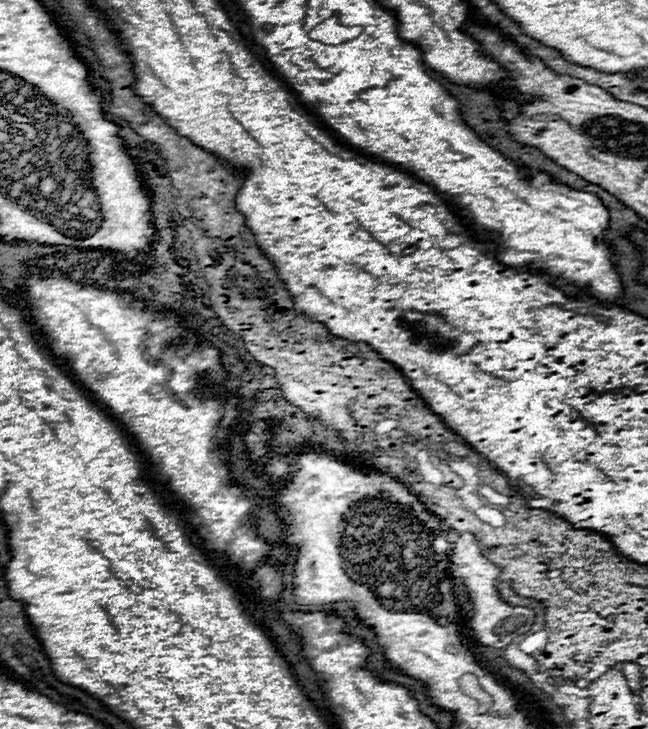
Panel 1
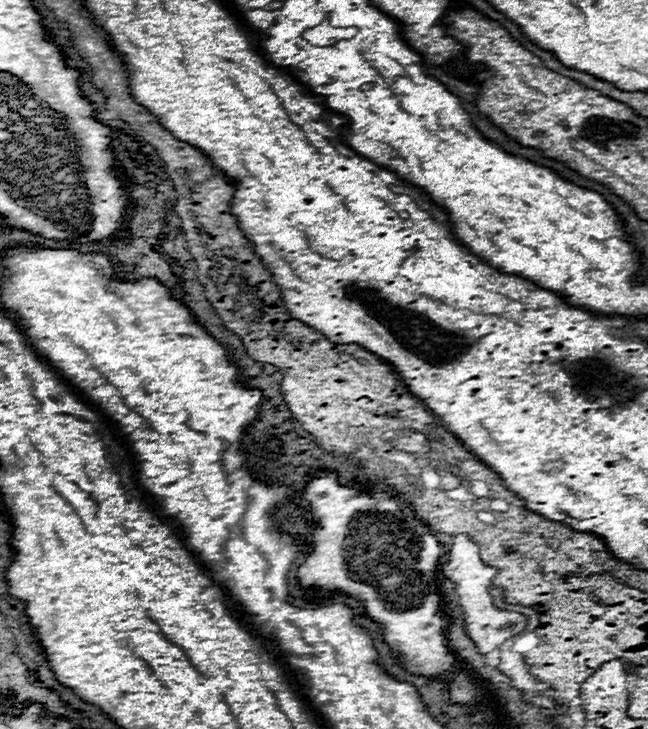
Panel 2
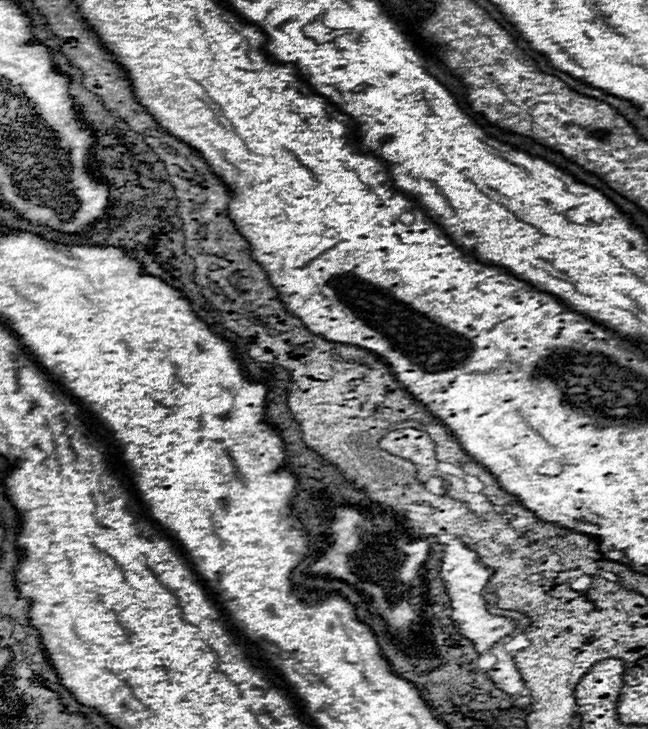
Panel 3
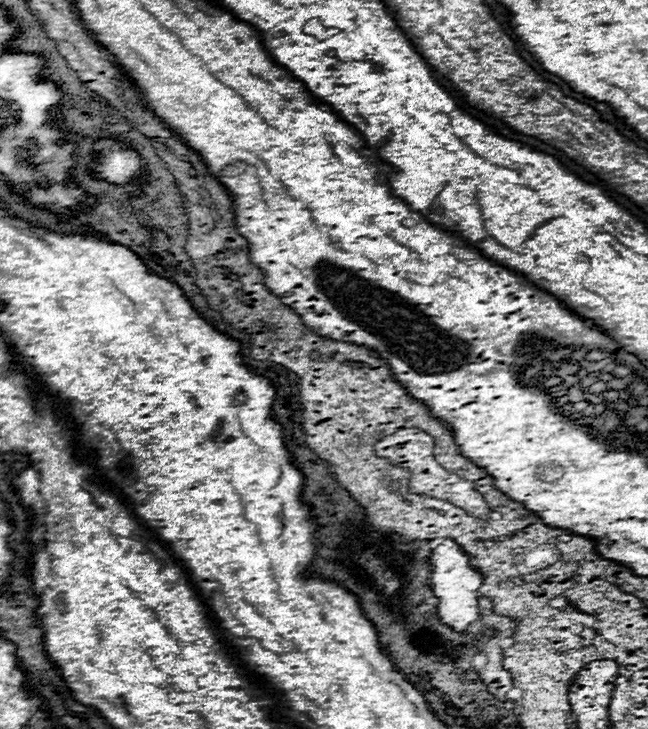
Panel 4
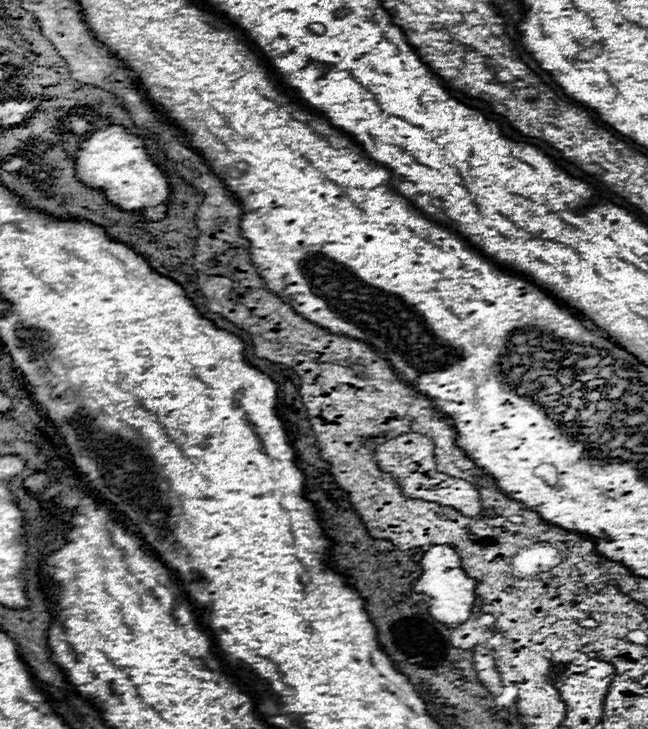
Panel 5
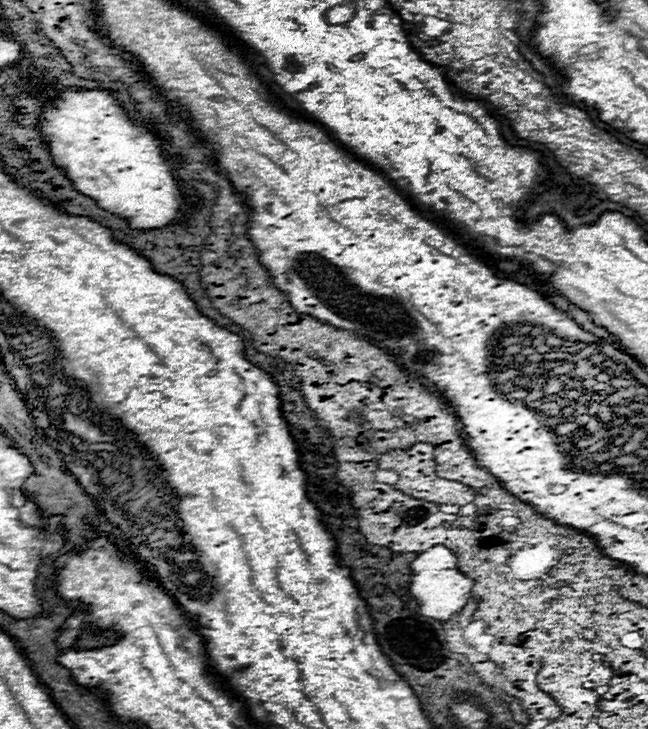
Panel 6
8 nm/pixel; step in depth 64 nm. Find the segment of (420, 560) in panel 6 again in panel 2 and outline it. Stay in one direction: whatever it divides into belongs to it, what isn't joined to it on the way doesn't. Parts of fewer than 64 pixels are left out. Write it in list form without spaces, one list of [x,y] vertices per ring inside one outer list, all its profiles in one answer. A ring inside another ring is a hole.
[[[458,534],[448,550],[448,560],[442,568],[442,574],[456,584],[456,594],[460,598],[460,604],[464,608],[464,622],[466,622],[466,634],[470,640],[476,642],[482,654],[488,654],[492,650],[498,650],[508,638],[514,638],[516,634],[524,632],[528,624],[528,616],[518,612],[508,612],[494,606],[494,600],[490,596],[490,582],[500,570],[494,566],[488,566],[482,562],[478,554],[478,544],[470,540],[468,534]]]

